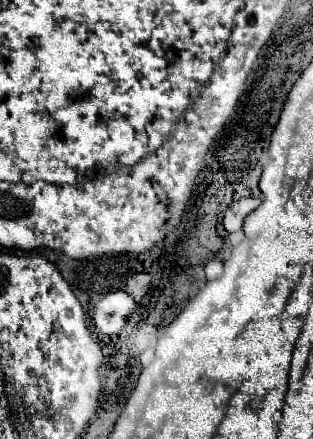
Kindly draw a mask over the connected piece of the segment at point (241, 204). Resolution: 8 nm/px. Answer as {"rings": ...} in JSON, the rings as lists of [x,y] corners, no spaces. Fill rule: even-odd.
{"rings":[[[241,198],[237,202],[233,202],[223,218],[223,226],[227,232],[239,232],[243,226],[243,220],[249,212],[253,212],[257,206],[261,204],[259,198]]]}

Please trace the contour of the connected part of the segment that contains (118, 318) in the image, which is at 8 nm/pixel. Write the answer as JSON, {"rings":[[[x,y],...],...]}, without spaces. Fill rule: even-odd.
{"rings":[[[117,290],[107,294],[97,306],[93,314],[95,328],[103,334],[119,334],[127,322],[127,318],[135,312],[137,302],[125,290]]]}

